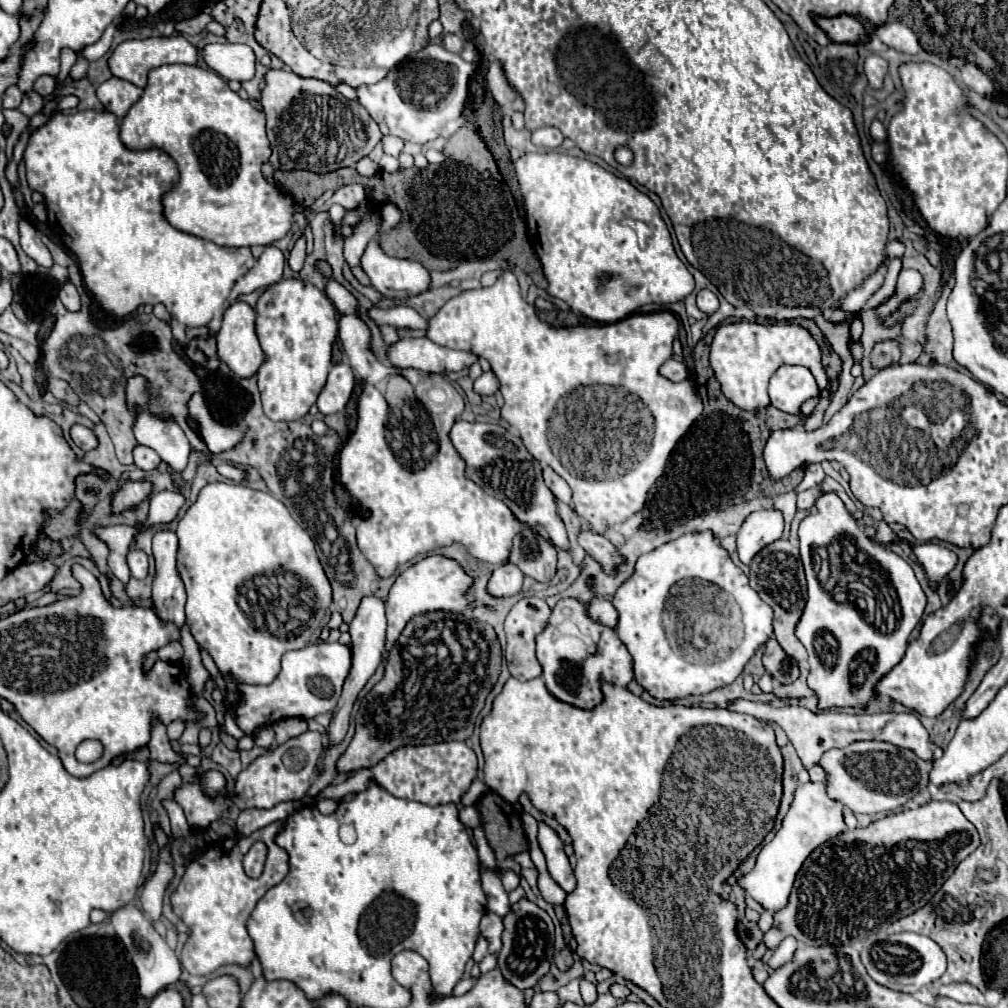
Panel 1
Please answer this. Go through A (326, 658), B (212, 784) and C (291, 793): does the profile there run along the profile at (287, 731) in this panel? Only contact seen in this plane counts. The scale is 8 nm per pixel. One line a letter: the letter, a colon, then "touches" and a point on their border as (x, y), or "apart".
A: touches (290, 716)
B: apart
C: touches (291, 737)

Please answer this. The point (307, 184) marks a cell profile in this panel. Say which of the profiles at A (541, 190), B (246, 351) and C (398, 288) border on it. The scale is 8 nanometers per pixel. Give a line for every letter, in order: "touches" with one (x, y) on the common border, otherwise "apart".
A: touches (536, 253)
B: apart
C: touches (400, 258)

